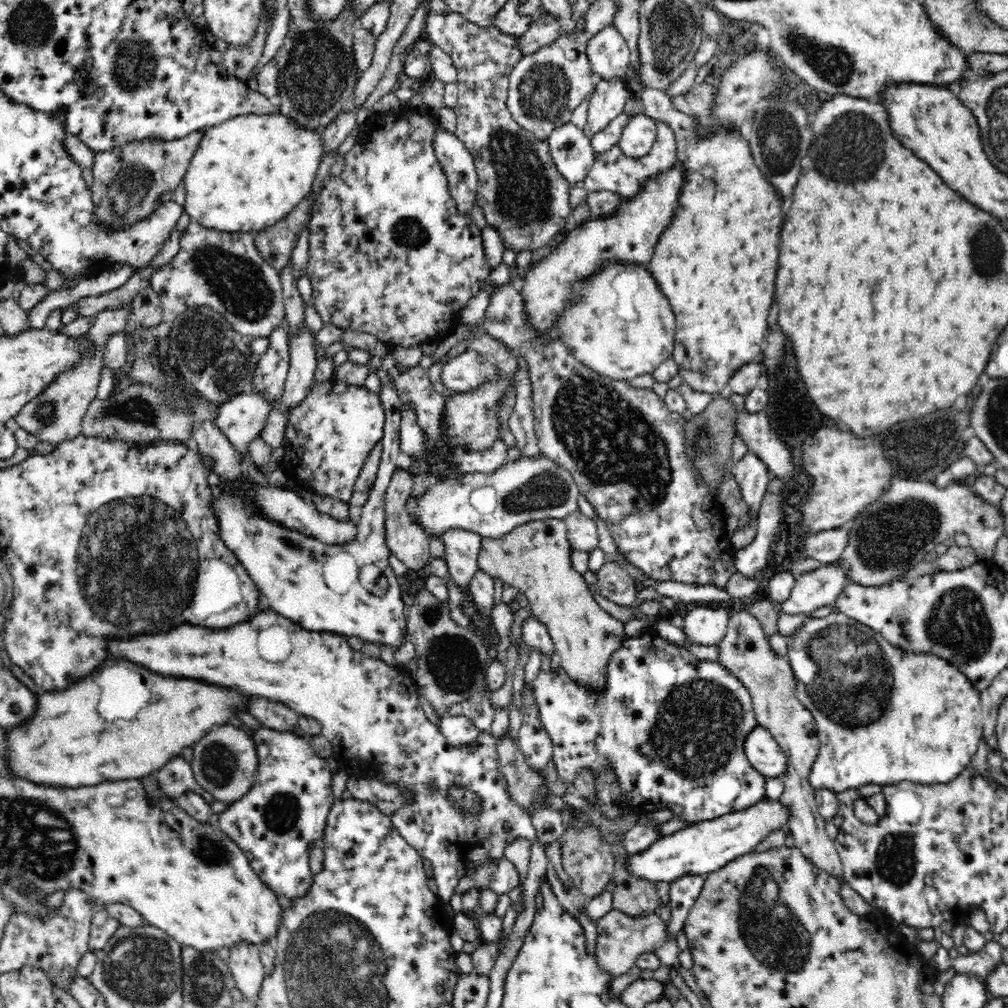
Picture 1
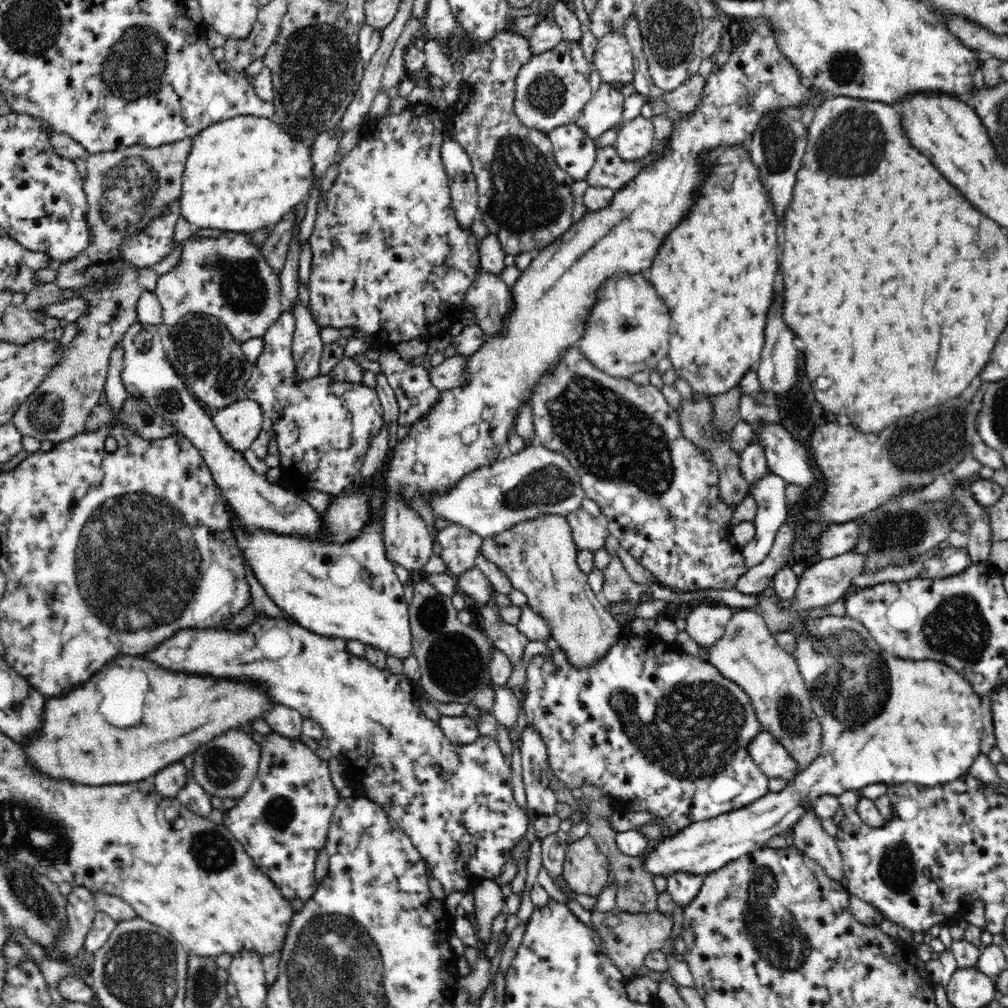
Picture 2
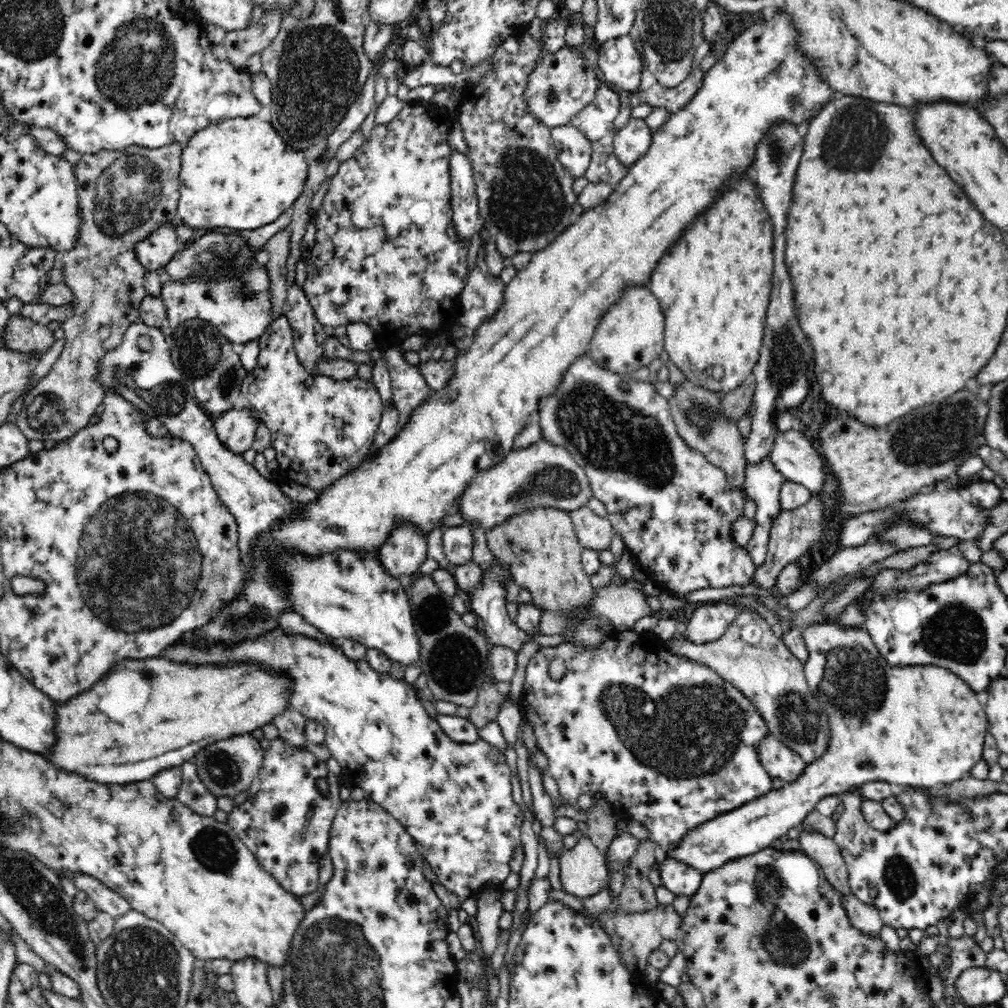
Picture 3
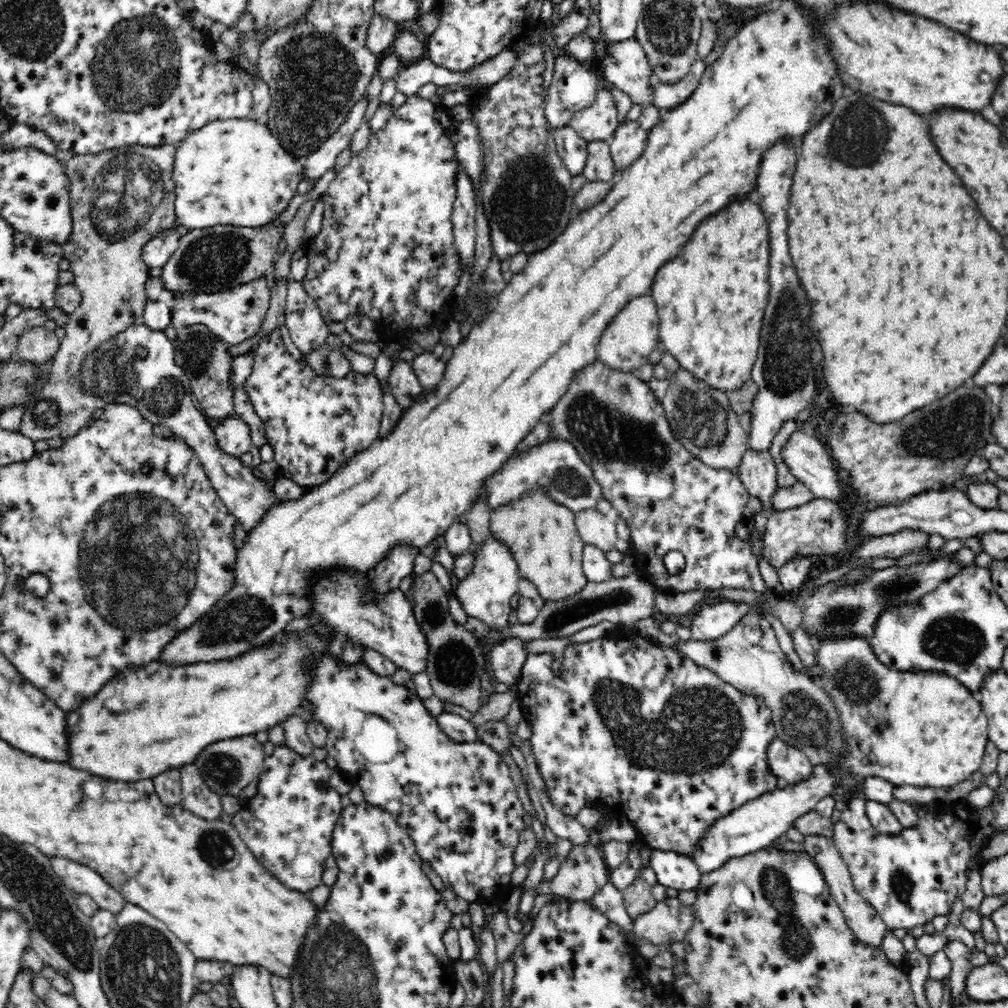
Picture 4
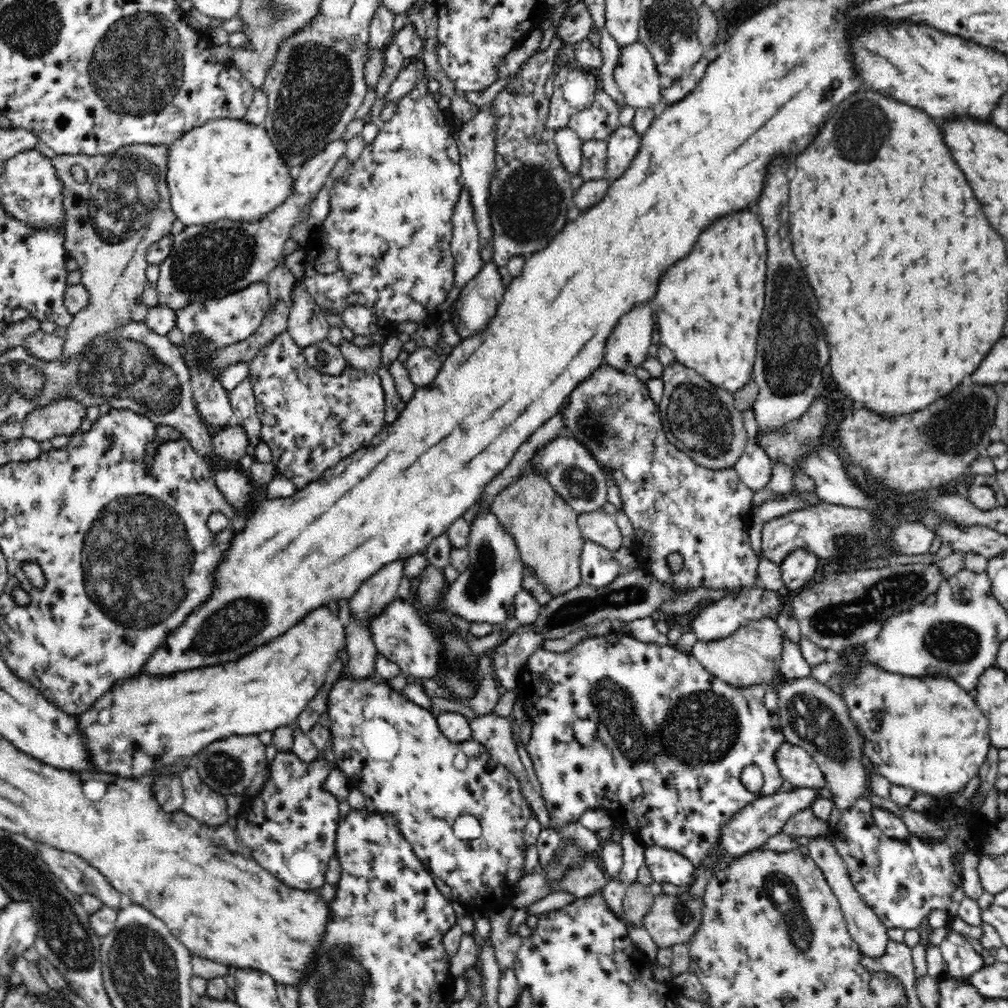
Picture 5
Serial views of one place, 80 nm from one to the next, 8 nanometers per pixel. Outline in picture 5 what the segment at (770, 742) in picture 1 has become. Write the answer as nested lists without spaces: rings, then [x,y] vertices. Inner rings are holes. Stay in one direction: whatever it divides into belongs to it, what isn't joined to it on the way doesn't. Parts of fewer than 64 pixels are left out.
[[[786,741],[778,748],[776,765],[794,787],[820,790],[827,785],[824,773],[810,752],[796,744]]]

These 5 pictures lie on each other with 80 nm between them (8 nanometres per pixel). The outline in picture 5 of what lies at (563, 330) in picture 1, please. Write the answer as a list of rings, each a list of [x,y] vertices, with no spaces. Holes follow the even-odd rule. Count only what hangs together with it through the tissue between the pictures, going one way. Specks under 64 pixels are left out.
[[[649,302],[638,304],[622,316],[606,342],[605,363],[622,372],[631,372],[648,358],[655,320]]]

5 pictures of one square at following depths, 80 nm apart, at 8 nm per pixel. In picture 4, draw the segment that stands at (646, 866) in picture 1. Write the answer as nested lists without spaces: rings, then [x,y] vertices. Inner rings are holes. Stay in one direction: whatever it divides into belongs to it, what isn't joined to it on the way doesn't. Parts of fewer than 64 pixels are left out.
[[[850,638],[838,641],[817,642],[818,662],[824,667],[824,678],[815,678],[822,689],[834,698],[838,706],[849,752],[845,768],[850,767],[863,779],[880,776],[895,786],[916,788],[948,788],[970,779],[981,767],[987,744],[988,719],[981,702],[976,702],[968,688],[962,688],[958,679],[942,672],[900,672],[886,668],[872,652],[866,640]],[[814,766],[814,776],[810,780],[800,784],[788,784],[783,789],[777,788],[754,800],[749,800],[744,806],[717,820],[714,826],[708,828],[705,839],[694,852],[692,859],[696,861],[703,874],[718,870],[727,860],[774,846],[774,842],[786,833],[794,820],[814,809],[822,797],[830,796],[836,784],[837,779],[834,779],[834,775],[830,775],[830,771],[822,766]]]

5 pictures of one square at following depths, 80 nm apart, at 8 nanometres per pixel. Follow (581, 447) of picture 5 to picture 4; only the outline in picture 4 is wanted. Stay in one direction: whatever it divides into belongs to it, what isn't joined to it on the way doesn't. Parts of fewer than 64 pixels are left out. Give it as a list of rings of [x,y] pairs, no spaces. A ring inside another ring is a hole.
[[[549,438],[521,453],[516,453],[501,471],[488,479],[479,497],[487,500],[490,510],[510,499],[517,499],[527,489],[542,488],[554,500],[565,504],[570,510],[582,512],[596,509],[596,504],[605,499],[605,489],[594,477],[594,469],[569,440]]]

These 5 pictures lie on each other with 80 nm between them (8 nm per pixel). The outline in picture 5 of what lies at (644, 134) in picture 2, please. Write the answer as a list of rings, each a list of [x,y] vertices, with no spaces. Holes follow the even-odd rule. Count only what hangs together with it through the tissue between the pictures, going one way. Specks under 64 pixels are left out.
[[[621,126],[609,137],[607,142],[607,161],[605,178],[610,182],[623,175],[630,166],[634,155],[639,152],[641,135],[634,127]]]

